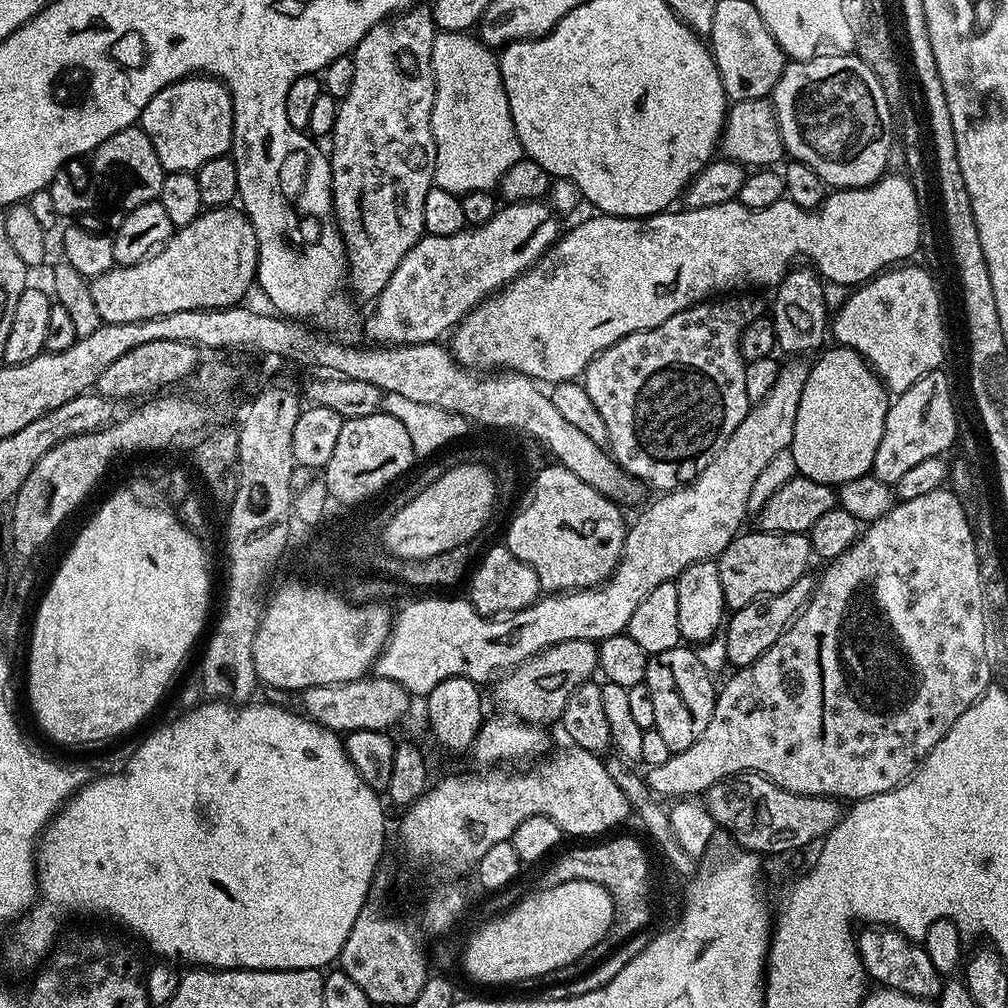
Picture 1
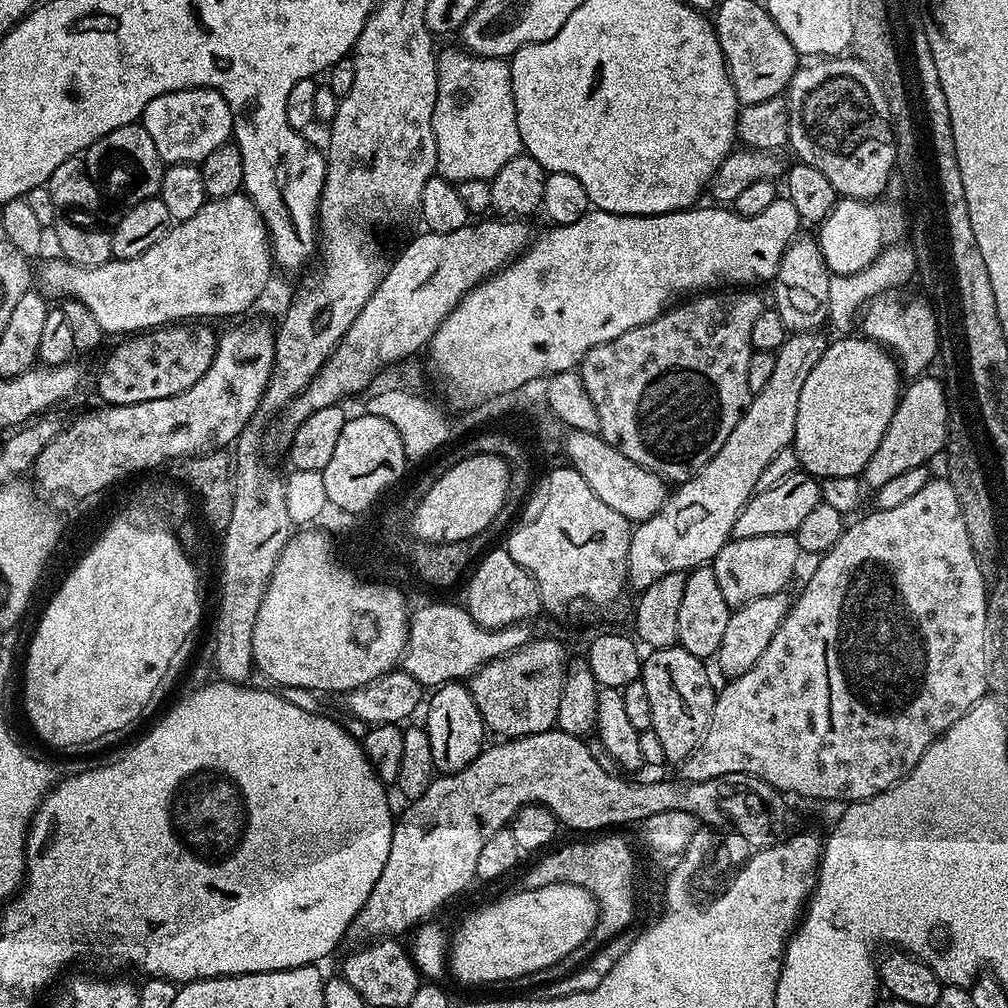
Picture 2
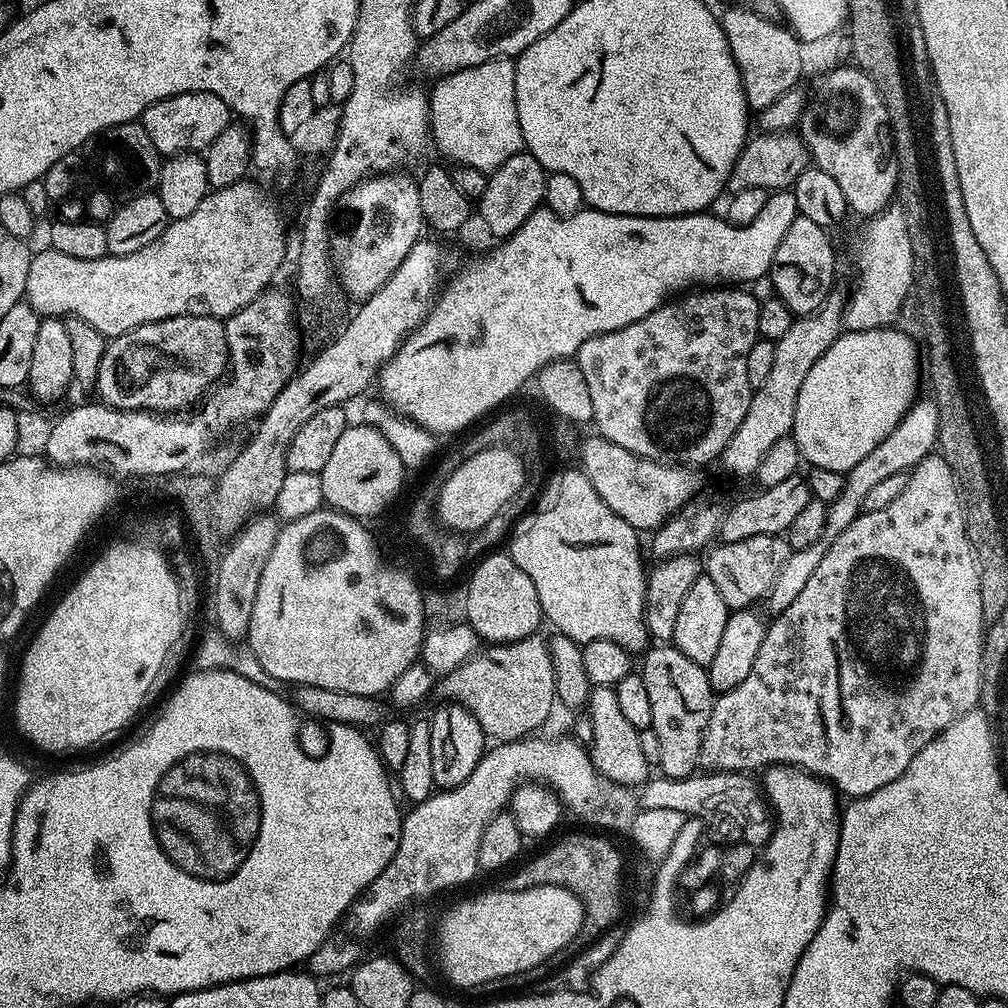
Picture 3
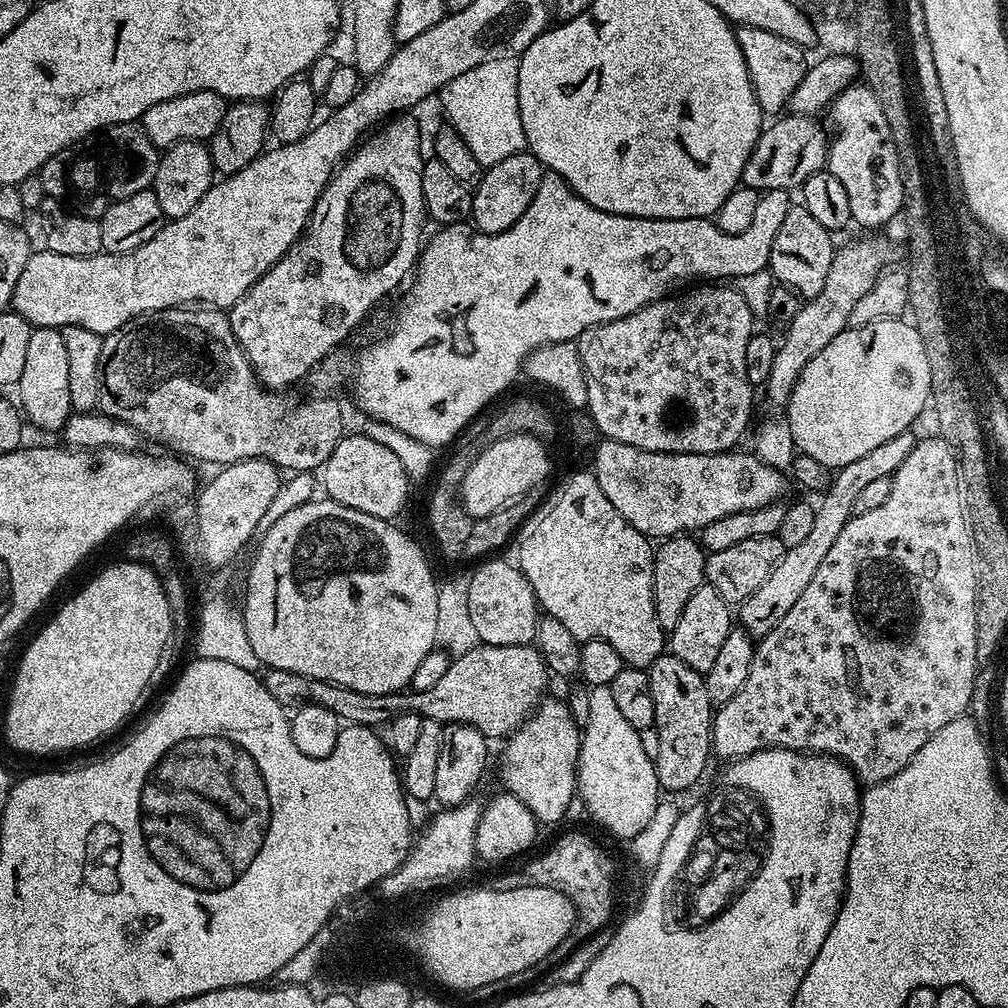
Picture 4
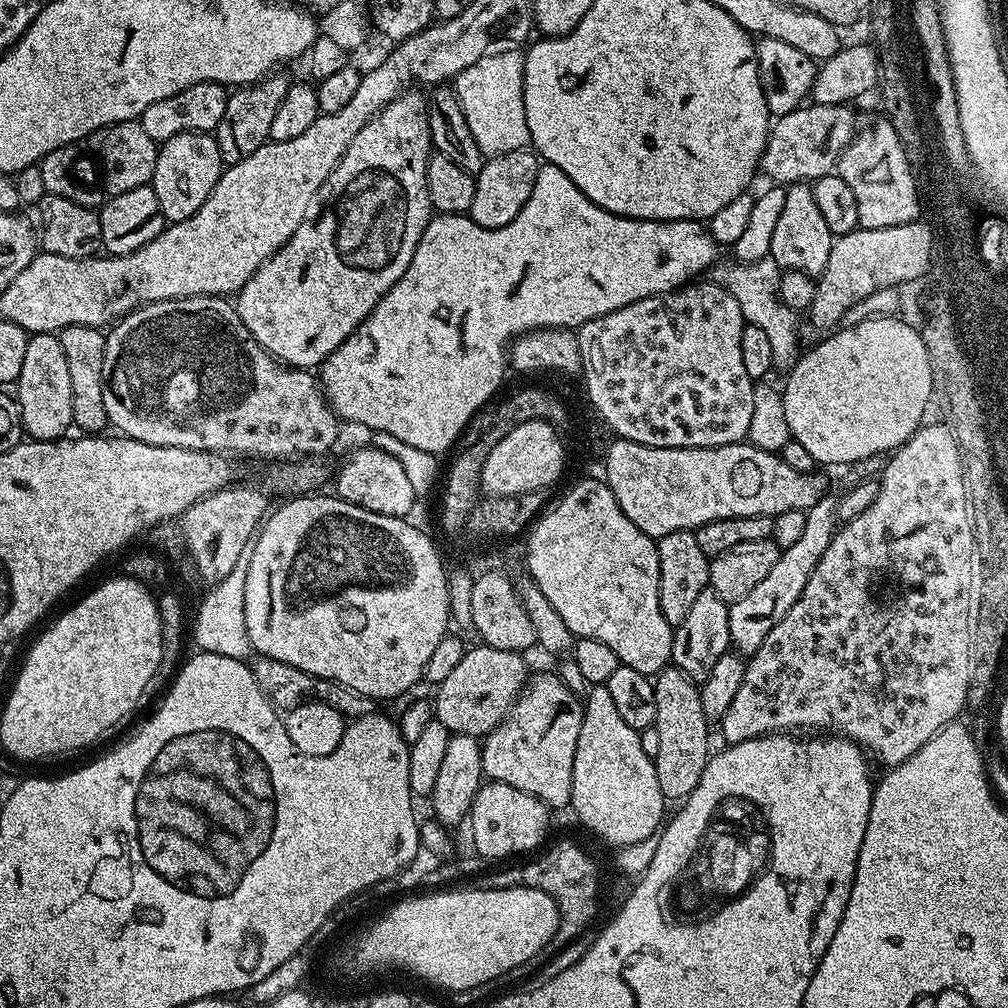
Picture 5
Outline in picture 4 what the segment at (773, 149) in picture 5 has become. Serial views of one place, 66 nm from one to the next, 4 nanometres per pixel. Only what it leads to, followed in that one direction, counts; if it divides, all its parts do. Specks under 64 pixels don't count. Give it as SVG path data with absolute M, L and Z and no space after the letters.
M791 114L781 115L772 125L765 127L760 133L758 142L750 154L750 158L744 167L742 184L745 188L757 188L761 194L770 190L789 190L799 189L804 184L808 176L819 172L825 167L828 158L828 146L830 143L829 133L824 133L824 128L819 124L819 119L811 116L793 116Z

